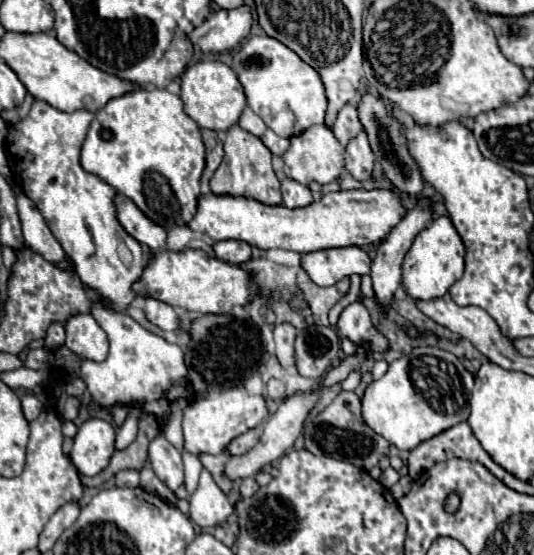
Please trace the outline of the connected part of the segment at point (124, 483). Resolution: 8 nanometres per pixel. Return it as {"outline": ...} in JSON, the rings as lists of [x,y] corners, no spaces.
{"outline":[[[123,469],[115,475],[115,487],[137,487],[139,473],[135,469]]]}

